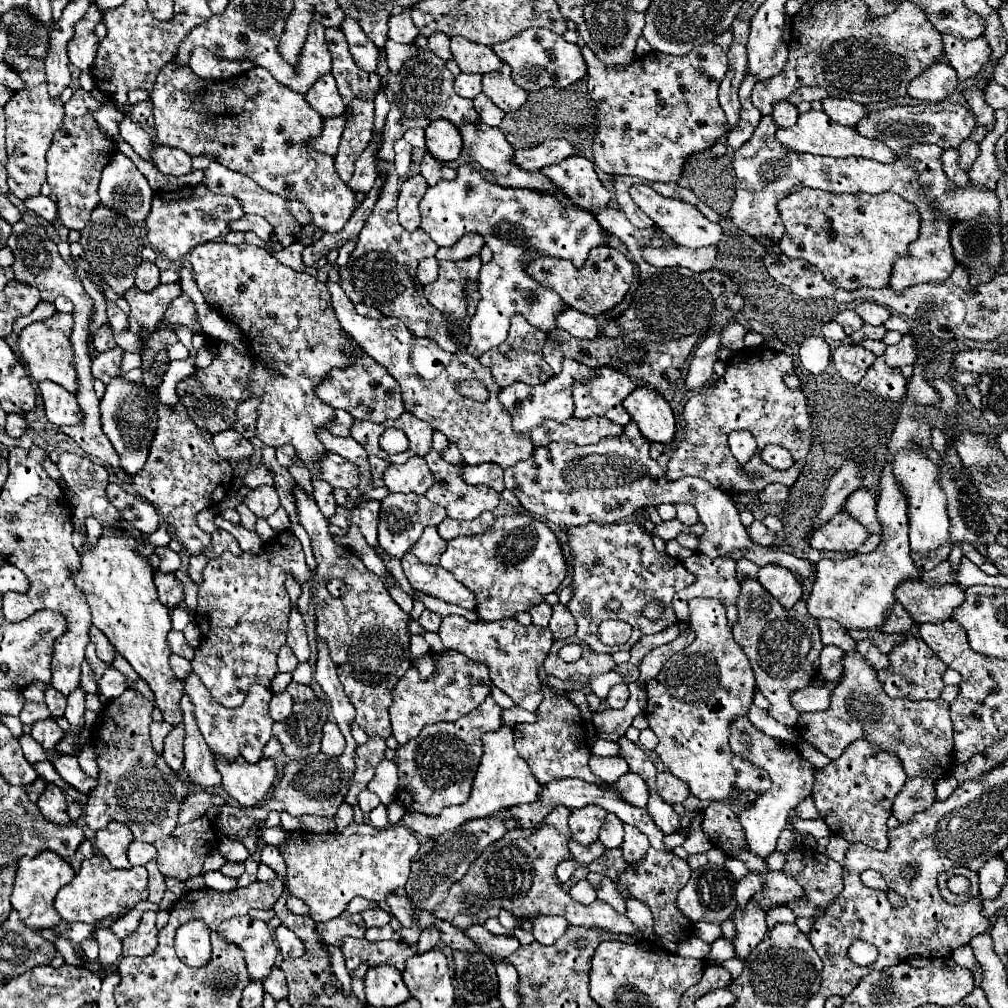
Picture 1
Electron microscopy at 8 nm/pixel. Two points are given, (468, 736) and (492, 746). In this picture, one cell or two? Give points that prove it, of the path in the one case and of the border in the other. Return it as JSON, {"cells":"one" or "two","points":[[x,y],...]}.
{"cells":"two","points":[[473,781],[483,756],[482,736],[488,732],[498,731],[504,724]]}

